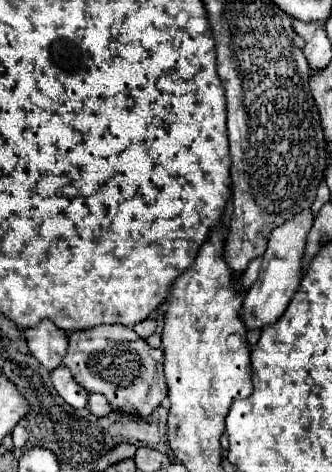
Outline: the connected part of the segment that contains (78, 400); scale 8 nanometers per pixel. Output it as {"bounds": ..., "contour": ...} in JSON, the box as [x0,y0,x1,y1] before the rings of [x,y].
{"bounds":[52,366,88,408],"contour":[[[58,366],[52,370],[52,384],[58,390],[58,394],[70,404],[72,408],[84,408],[88,402],[88,392],[72,378],[70,370],[66,366]]]}

